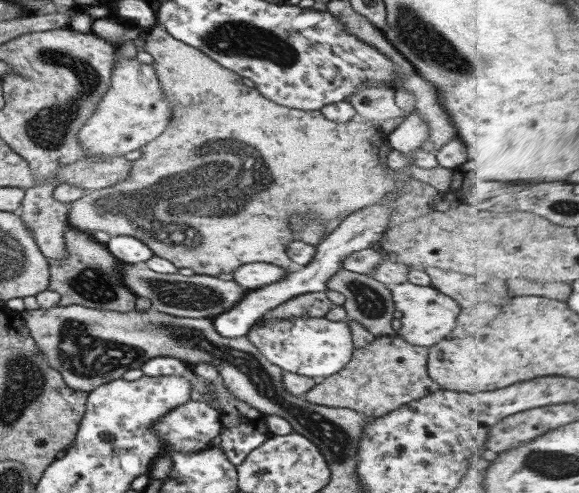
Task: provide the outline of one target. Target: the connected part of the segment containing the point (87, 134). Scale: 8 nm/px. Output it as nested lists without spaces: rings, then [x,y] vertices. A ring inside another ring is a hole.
[[[116,54],[108,90],[76,134],[80,147],[84,149],[82,156],[122,157],[126,152],[140,150],[140,147],[155,139],[168,126],[170,113],[172,108],[160,90],[151,64],[141,63],[136,58],[118,58]]]

